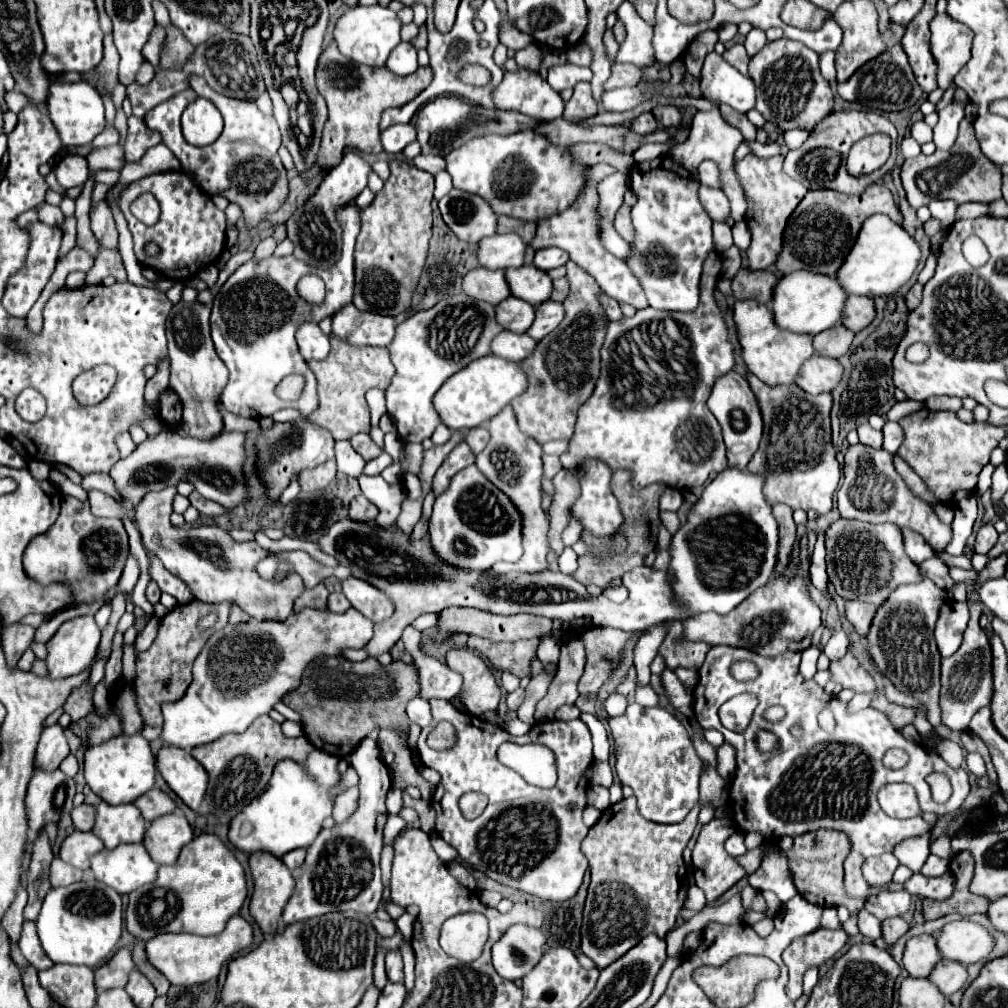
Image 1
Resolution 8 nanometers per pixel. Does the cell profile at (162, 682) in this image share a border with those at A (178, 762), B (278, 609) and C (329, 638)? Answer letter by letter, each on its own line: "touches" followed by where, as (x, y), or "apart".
A: apart
B: touches (201, 600)
C: touches (188, 686)

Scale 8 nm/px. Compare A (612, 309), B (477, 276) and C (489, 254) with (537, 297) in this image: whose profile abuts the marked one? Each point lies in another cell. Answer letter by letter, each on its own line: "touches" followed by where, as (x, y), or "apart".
A: apart
B: touches (507, 282)
C: touches (514, 266)

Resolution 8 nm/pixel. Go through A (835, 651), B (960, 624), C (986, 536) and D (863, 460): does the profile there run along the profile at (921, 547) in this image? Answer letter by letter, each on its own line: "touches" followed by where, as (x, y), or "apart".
A: apart
B: apart
C: apart
D: touches (922, 537)

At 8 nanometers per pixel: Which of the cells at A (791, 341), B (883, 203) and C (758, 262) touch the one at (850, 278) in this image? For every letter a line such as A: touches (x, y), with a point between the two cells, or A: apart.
A: apart
B: touches (860, 230)
C: apart

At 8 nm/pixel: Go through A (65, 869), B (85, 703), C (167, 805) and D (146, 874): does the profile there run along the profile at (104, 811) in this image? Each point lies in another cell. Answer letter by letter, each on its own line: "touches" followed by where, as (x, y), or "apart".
A: apart
B: apart
C: touches (140, 812)
D: touches (122, 843)

